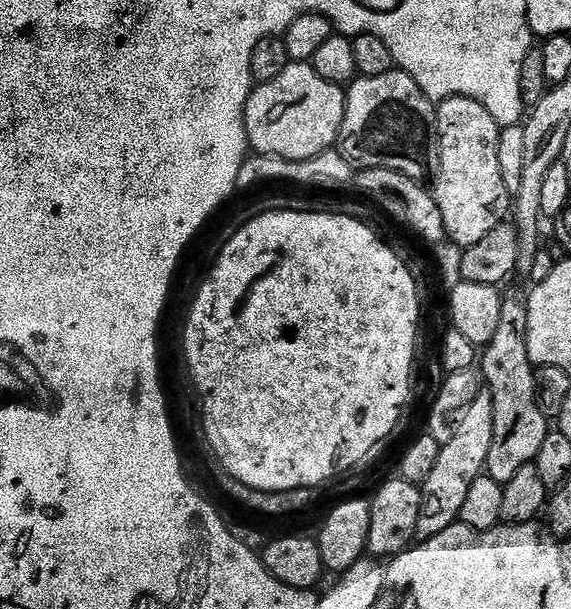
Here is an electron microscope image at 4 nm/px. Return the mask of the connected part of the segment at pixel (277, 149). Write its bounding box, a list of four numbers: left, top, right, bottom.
[244,61,345,162]

